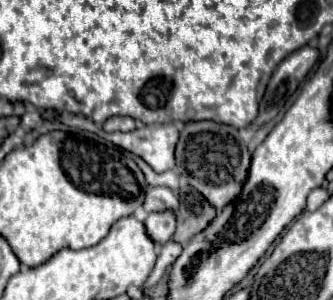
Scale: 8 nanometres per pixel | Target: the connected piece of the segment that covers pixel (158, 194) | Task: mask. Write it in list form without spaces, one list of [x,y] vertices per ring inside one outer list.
[[[164,186],[148,188],[146,198],[144,198],[144,210],[146,212],[158,212],[158,210],[166,210],[166,208],[170,208],[170,210],[178,208],[176,194]]]

